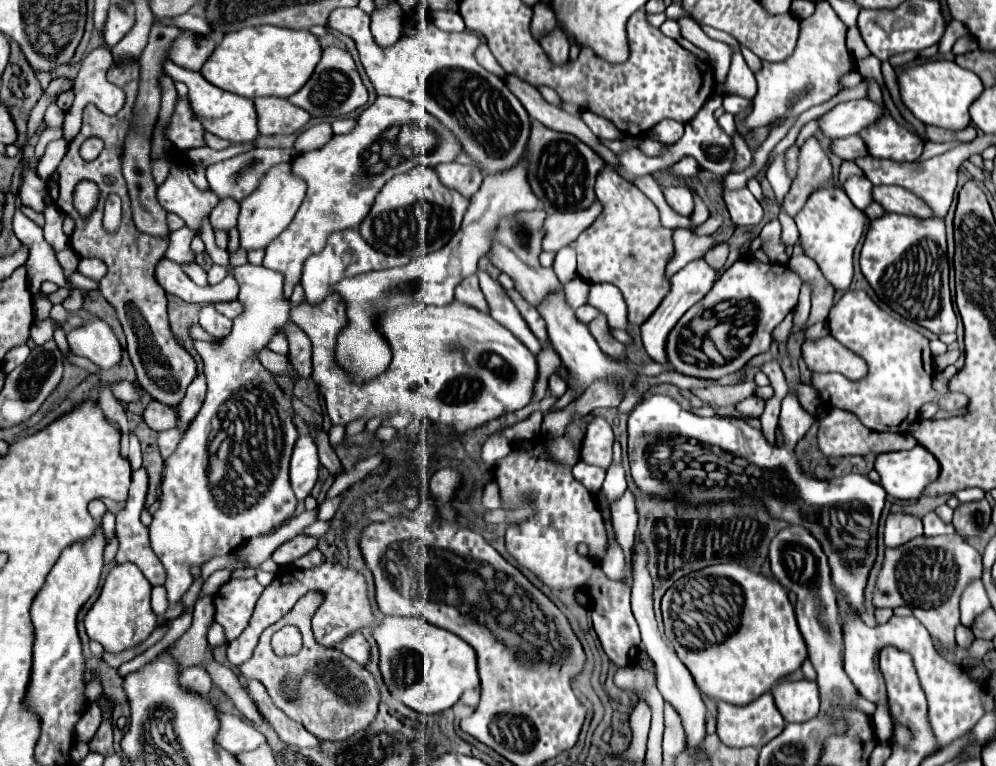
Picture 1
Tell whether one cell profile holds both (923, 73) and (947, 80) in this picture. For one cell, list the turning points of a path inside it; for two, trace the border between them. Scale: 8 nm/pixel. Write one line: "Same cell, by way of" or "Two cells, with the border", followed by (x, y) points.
Same cell, by way of (927, 80)

